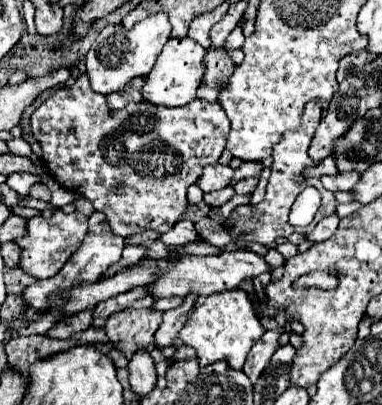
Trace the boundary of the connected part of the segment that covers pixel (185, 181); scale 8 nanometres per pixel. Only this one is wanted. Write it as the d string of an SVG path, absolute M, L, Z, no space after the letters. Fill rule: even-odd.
M81 74L71 86L59 88L31 114L31 132L41 144L43 164L47 172L63 188L85 196L97 212L103 212L115 234L129 238L141 234L143 230L167 232L173 228L173 224L187 208L187 188L199 180L205 166L217 164L221 152L225 150L229 118L217 102L211 104L199 98L179 108L165 108L141 102L127 104L123 110L111 110L105 96L91 90L87 74ZM163 144L169 144L175 152L175 174L163 172L163 166L155 168L147 164L147 154L155 156L155 152L161 152Z

